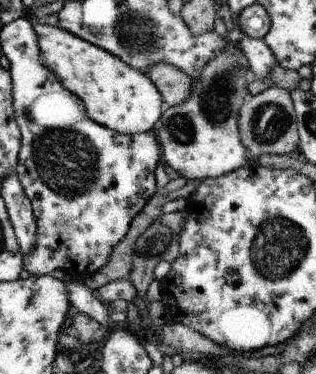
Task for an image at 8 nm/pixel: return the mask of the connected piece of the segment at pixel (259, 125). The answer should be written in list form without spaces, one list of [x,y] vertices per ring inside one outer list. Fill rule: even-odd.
[[[272,85],[256,95],[246,97],[240,111],[241,141],[249,149],[249,161],[256,162],[263,155],[297,154],[300,148],[300,133],[297,131],[297,116],[292,93]]]

